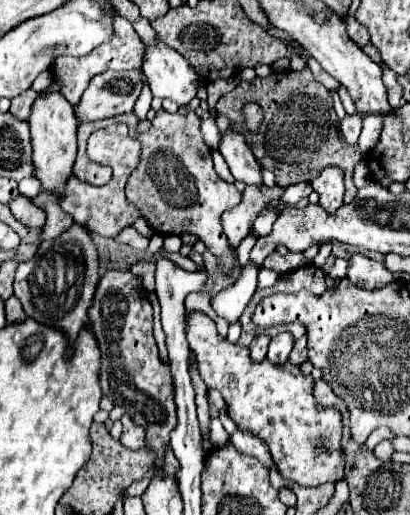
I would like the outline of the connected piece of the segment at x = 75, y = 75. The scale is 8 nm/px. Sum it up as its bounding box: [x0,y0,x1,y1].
[54,17,144,105]

